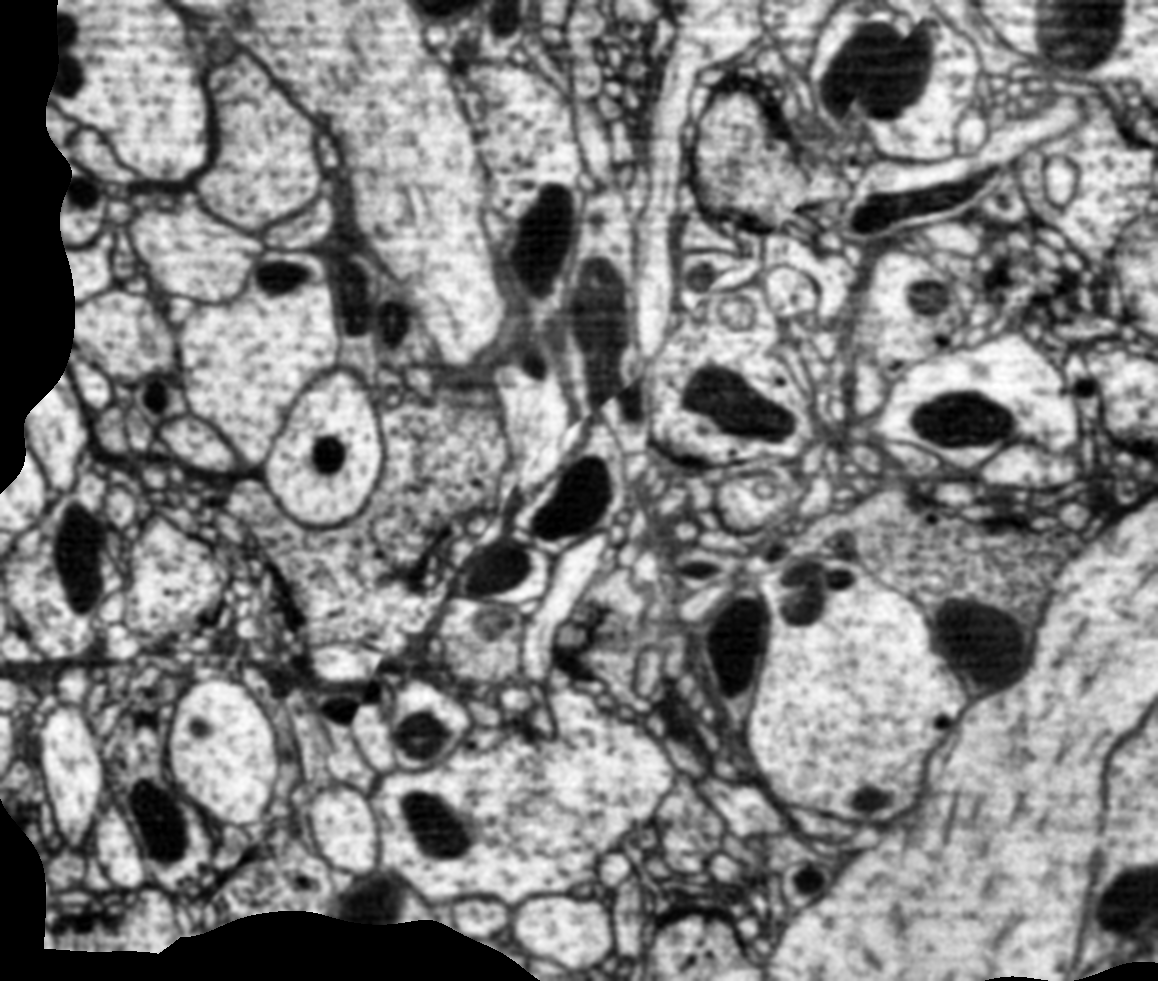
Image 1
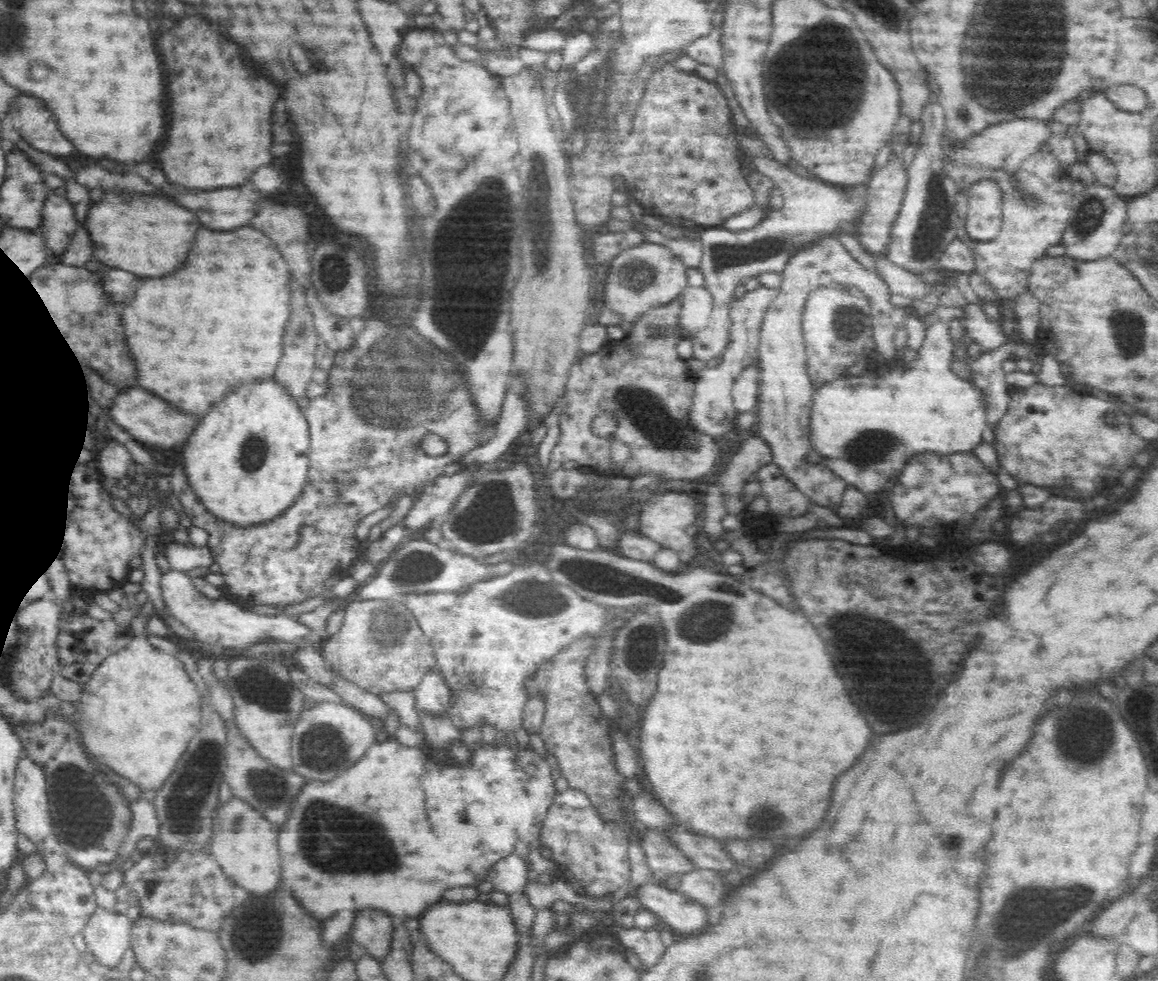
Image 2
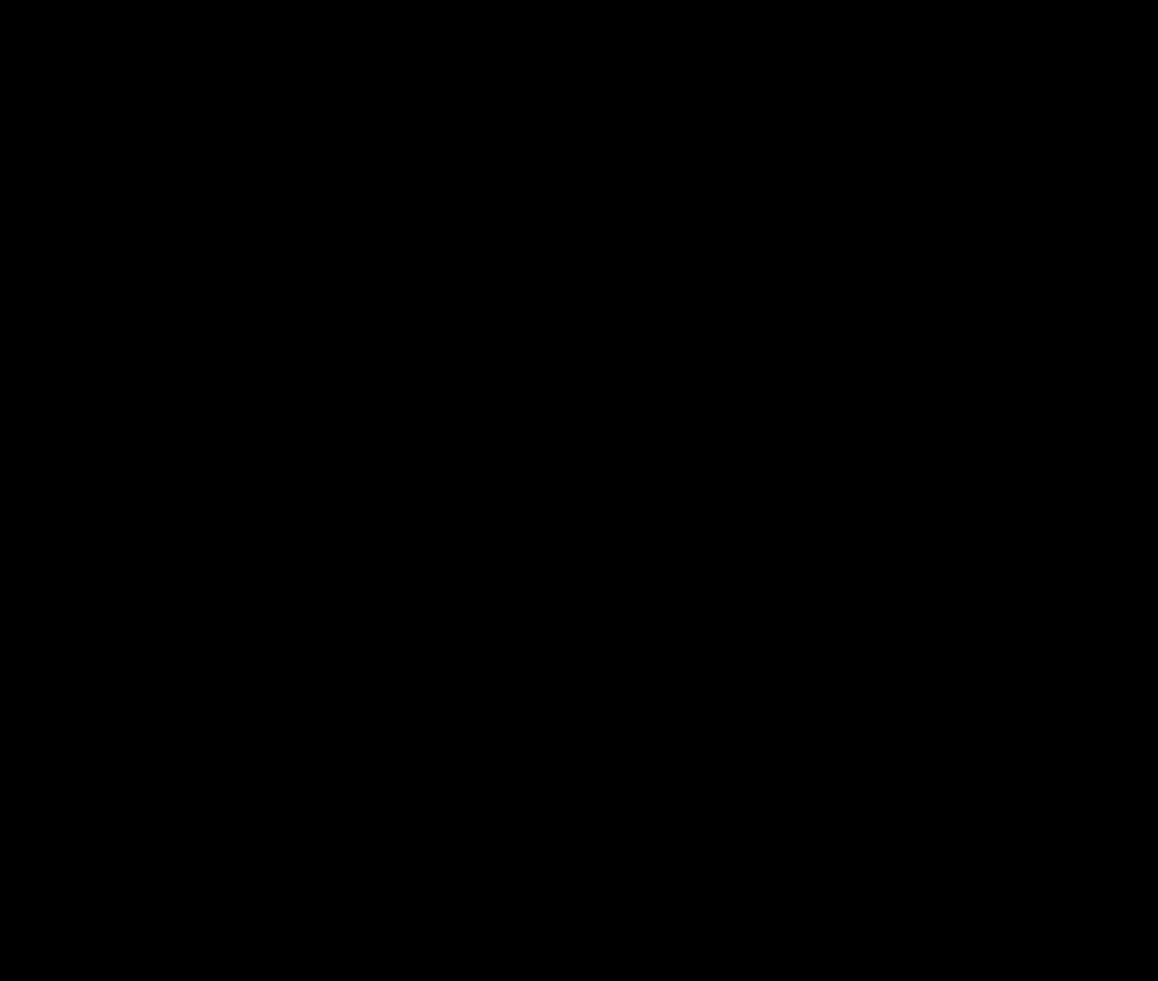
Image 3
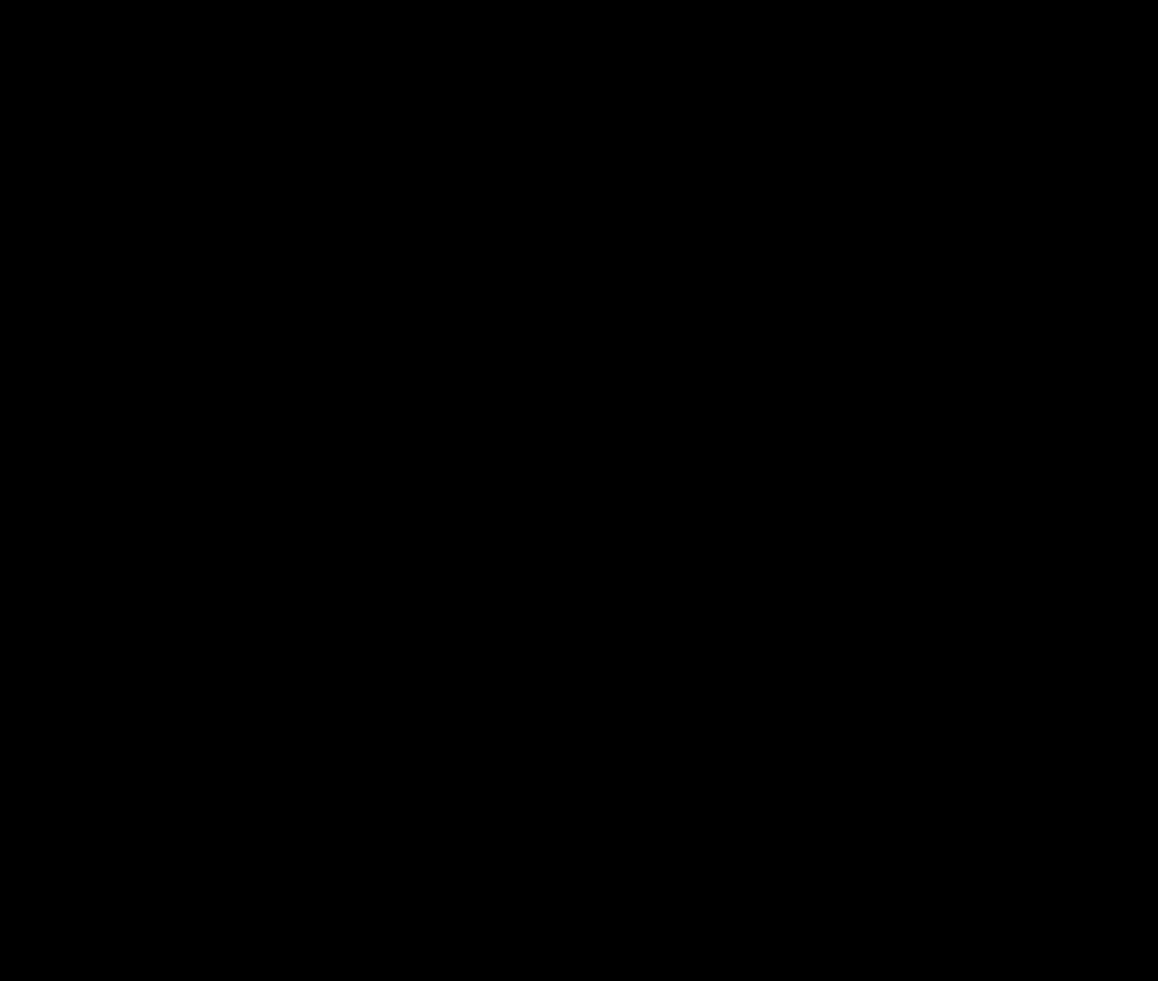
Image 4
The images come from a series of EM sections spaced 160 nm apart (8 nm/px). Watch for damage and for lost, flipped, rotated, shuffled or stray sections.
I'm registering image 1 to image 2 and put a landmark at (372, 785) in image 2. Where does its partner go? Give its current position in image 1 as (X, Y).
(475, 777)

